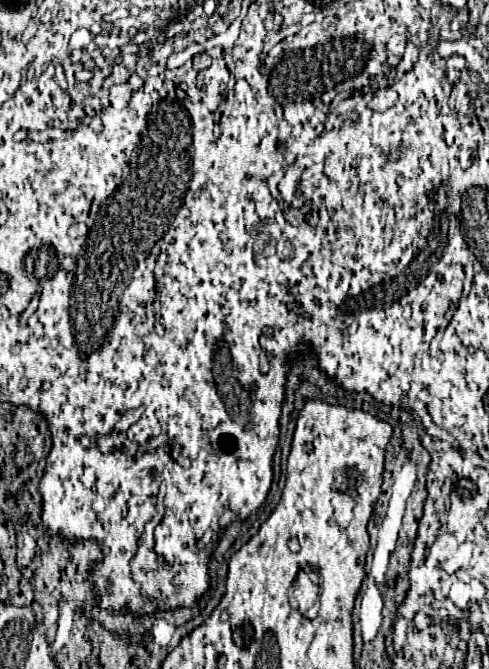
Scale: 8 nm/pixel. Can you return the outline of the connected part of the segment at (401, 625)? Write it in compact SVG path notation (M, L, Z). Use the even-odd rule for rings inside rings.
M403 617L396 619L393 625L393 647L396 652L401 652L407 643L407 624Z

